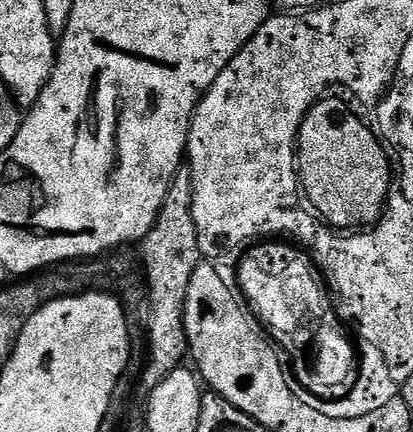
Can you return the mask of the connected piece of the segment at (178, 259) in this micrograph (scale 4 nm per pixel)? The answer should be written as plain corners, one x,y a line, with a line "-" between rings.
184,166
171,179
155,225
138,245
143,255
141,268
145,273
145,292
147,288
147,369
143,372
144,389
147,390
156,388
173,369
180,367
189,352
187,335
183,329
183,307
189,278
193,278
193,270
197,270
201,263
197,226
193,222
191,209
192,198
191,170

